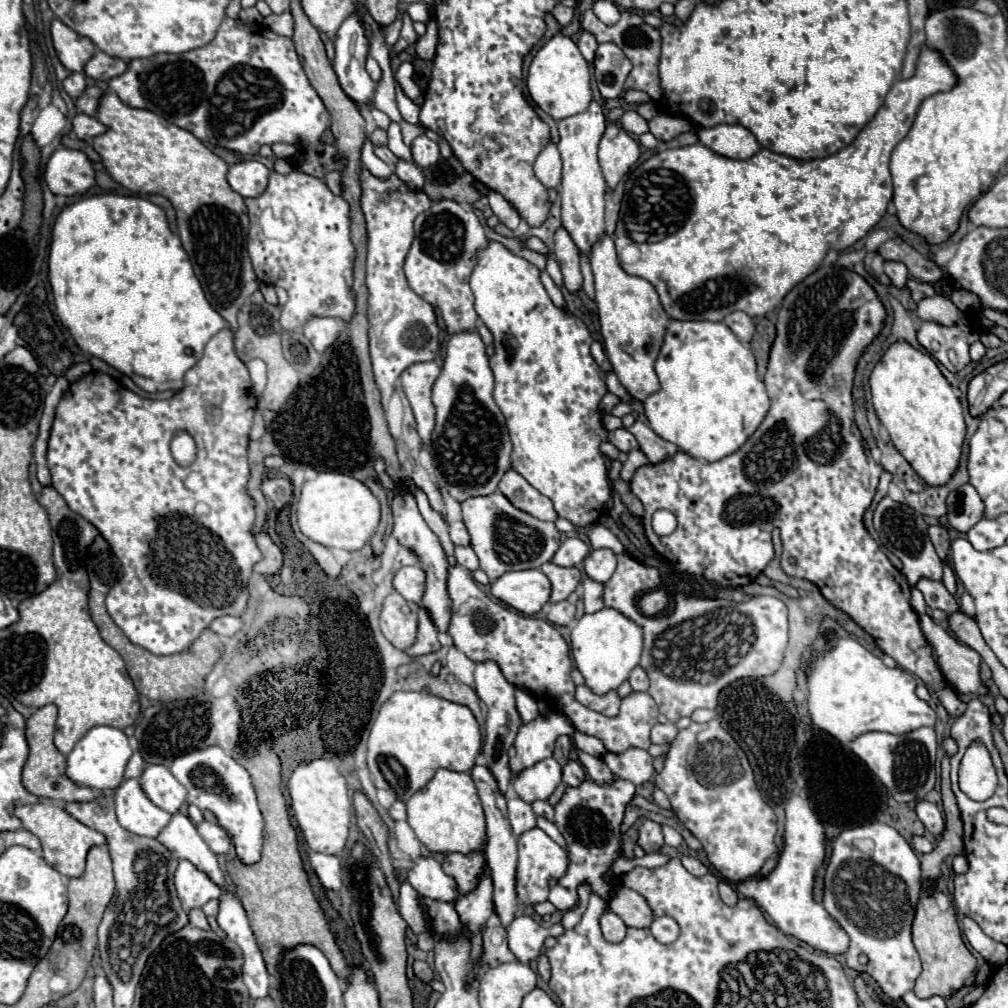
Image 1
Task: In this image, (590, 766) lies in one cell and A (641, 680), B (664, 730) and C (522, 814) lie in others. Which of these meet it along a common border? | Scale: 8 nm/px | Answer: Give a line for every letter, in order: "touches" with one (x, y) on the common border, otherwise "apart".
A: apart
B: apart
C: apart

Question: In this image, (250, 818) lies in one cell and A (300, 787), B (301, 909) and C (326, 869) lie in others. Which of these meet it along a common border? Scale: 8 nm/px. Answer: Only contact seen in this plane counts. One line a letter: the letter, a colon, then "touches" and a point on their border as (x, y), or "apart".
A: apart
B: touches (261, 814)
C: apart

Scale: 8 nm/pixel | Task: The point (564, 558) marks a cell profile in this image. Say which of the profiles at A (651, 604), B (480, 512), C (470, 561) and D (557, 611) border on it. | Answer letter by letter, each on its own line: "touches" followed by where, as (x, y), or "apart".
A: apart
B: touches (557, 549)
C: apart
D: apart

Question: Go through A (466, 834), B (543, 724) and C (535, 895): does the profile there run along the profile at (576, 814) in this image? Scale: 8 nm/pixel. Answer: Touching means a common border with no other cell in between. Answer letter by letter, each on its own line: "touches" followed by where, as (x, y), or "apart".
A: apart
B: apart
C: touches (559, 877)

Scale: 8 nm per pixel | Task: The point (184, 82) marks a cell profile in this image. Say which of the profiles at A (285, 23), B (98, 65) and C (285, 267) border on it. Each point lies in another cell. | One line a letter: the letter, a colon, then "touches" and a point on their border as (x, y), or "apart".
A: touches (275, 31)
B: touches (118, 75)
C: touches (308, 174)

